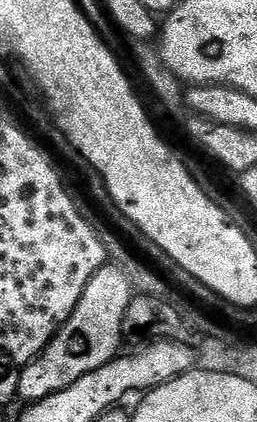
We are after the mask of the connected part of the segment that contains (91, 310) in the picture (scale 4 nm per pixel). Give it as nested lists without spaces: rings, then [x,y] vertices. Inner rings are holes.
[[[105,263],[90,278],[90,286],[86,286],[86,294],[74,306],[74,314],[56,332],[56,337],[45,346],[43,352],[30,364],[23,365],[20,370],[19,399],[24,402],[35,402],[50,394],[58,394],[58,390],[66,390],[82,378],[82,374],[90,374],[90,370],[98,370],[98,366],[106,366],[121,351],[120,336],[124,332],[126,306],[130,306],[134,289],[128,275],[115,264]]]

